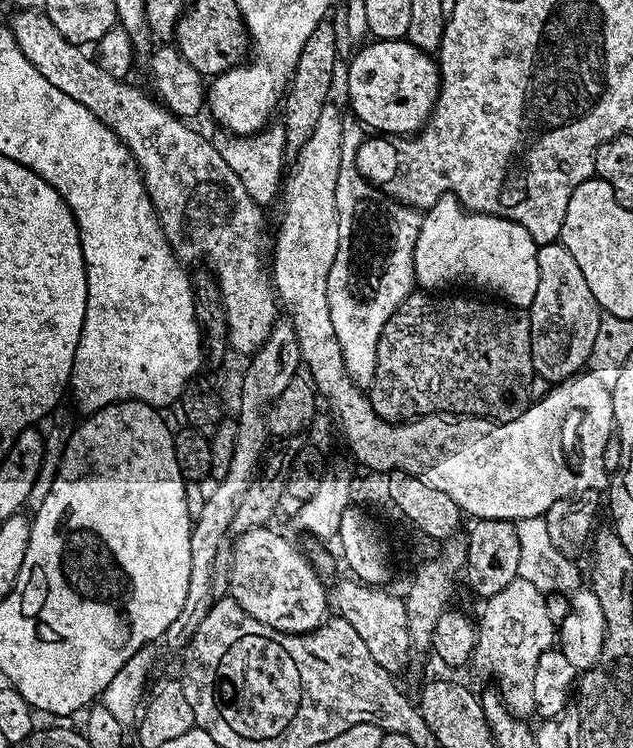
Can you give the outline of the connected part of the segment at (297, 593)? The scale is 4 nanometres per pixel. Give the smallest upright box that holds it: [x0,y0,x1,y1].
[228,526,330,632]

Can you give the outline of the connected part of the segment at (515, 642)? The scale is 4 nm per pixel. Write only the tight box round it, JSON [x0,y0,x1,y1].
[470,579,554,718]

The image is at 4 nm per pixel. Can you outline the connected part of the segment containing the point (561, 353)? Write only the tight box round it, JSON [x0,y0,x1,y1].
[528,242,602,382]

